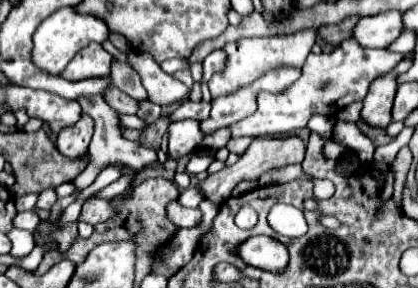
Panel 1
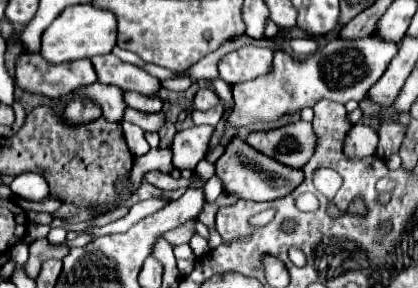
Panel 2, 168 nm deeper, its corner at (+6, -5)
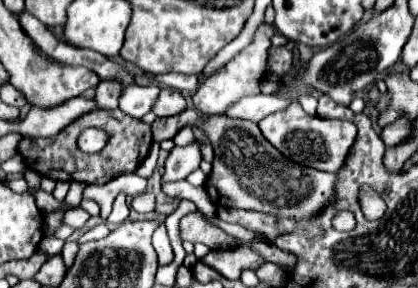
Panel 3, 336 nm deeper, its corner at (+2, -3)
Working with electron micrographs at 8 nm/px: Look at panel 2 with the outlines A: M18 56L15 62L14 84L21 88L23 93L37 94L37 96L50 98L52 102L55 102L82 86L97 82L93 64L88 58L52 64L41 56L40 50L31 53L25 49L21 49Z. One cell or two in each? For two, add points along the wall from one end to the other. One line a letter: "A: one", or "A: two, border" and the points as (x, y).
A: one

